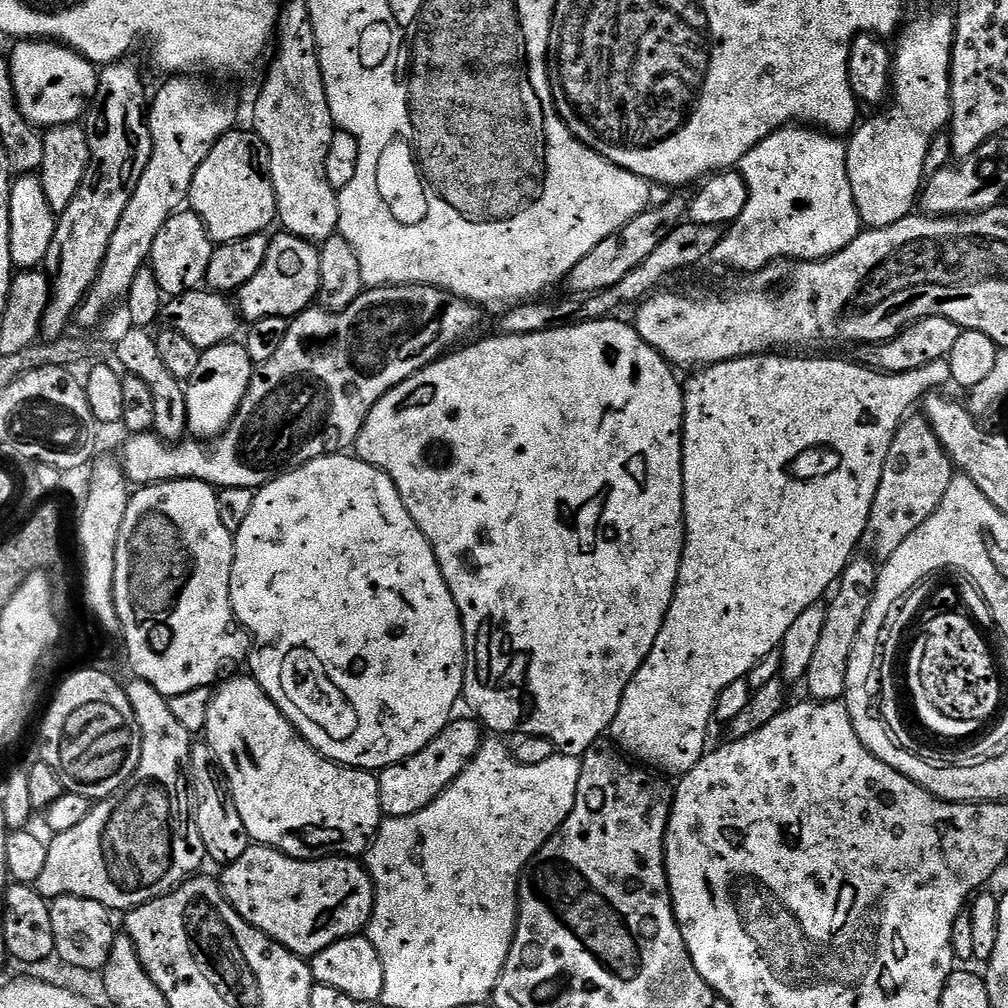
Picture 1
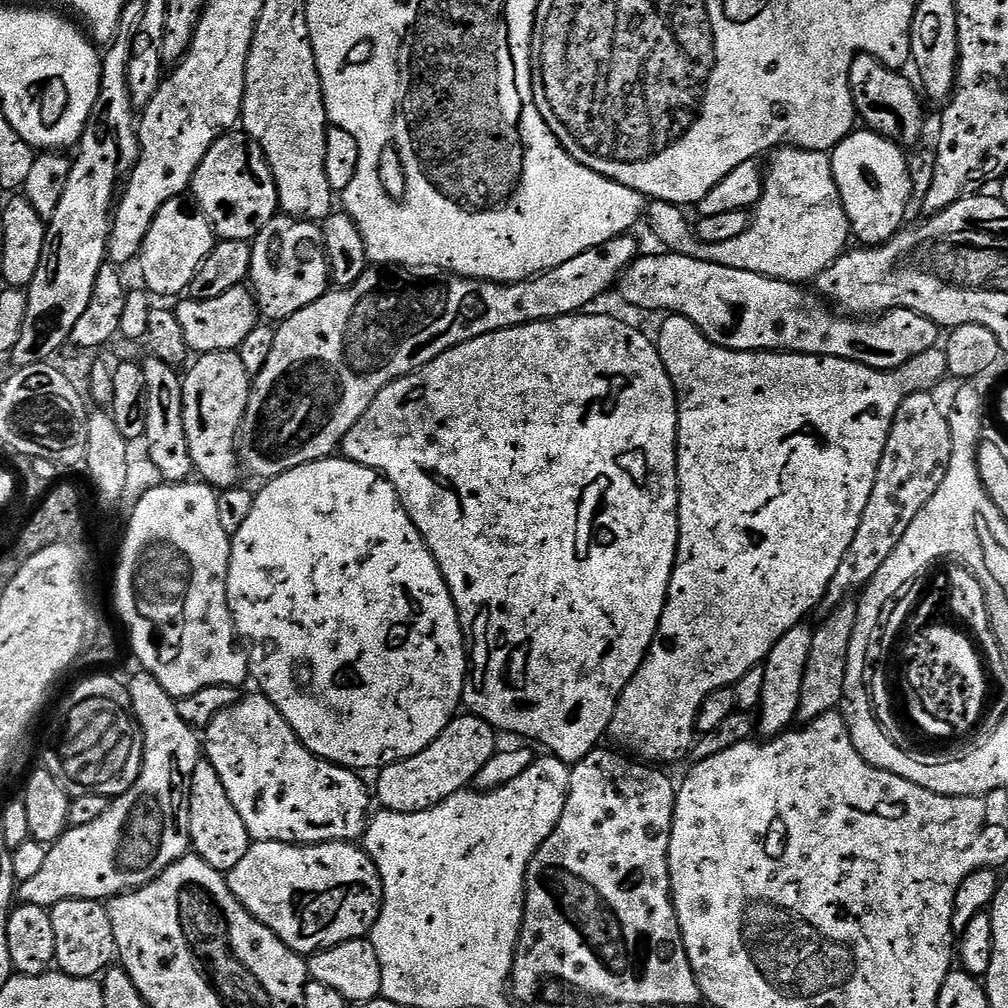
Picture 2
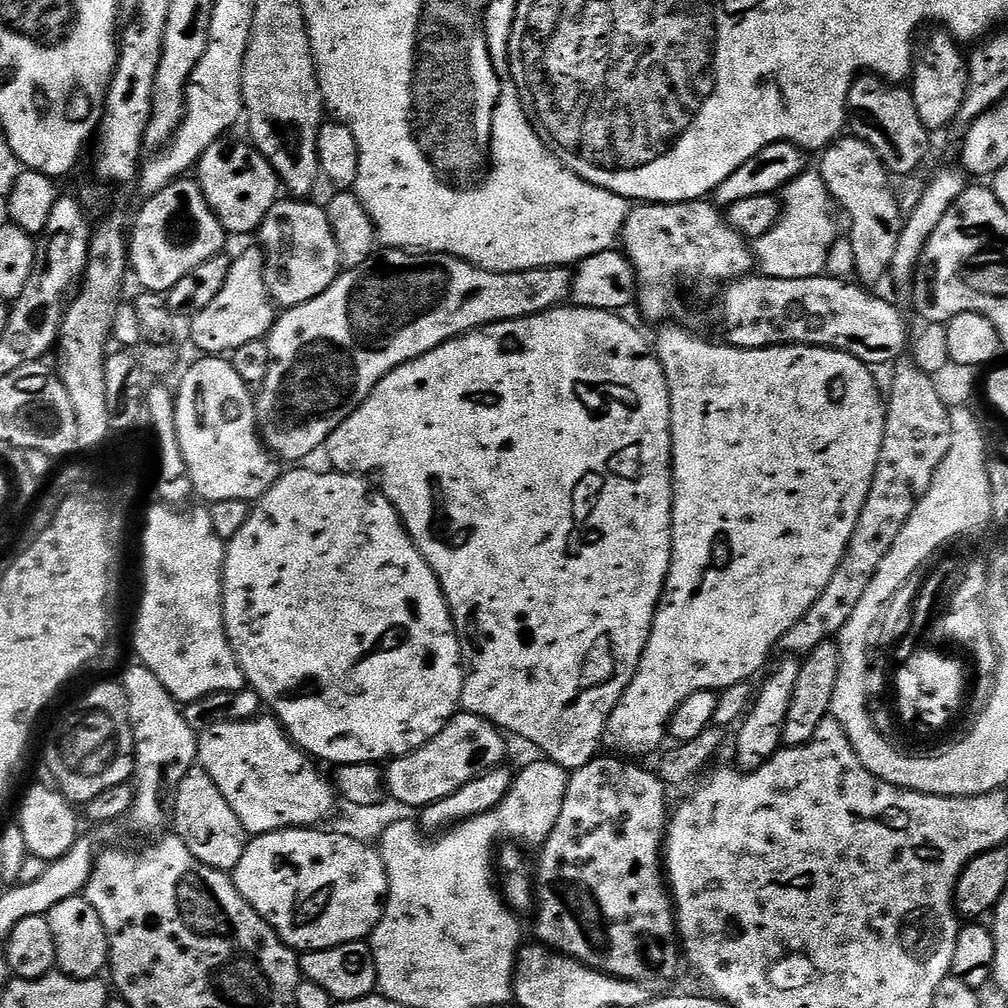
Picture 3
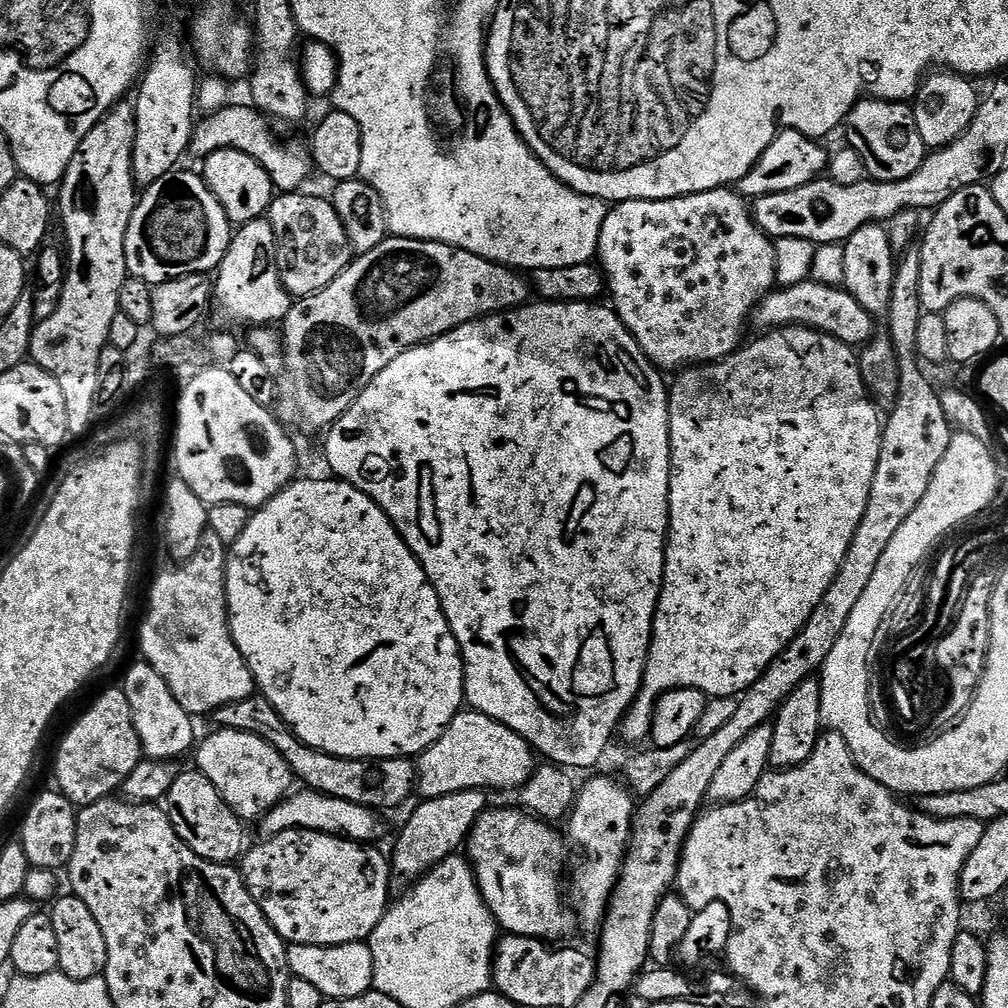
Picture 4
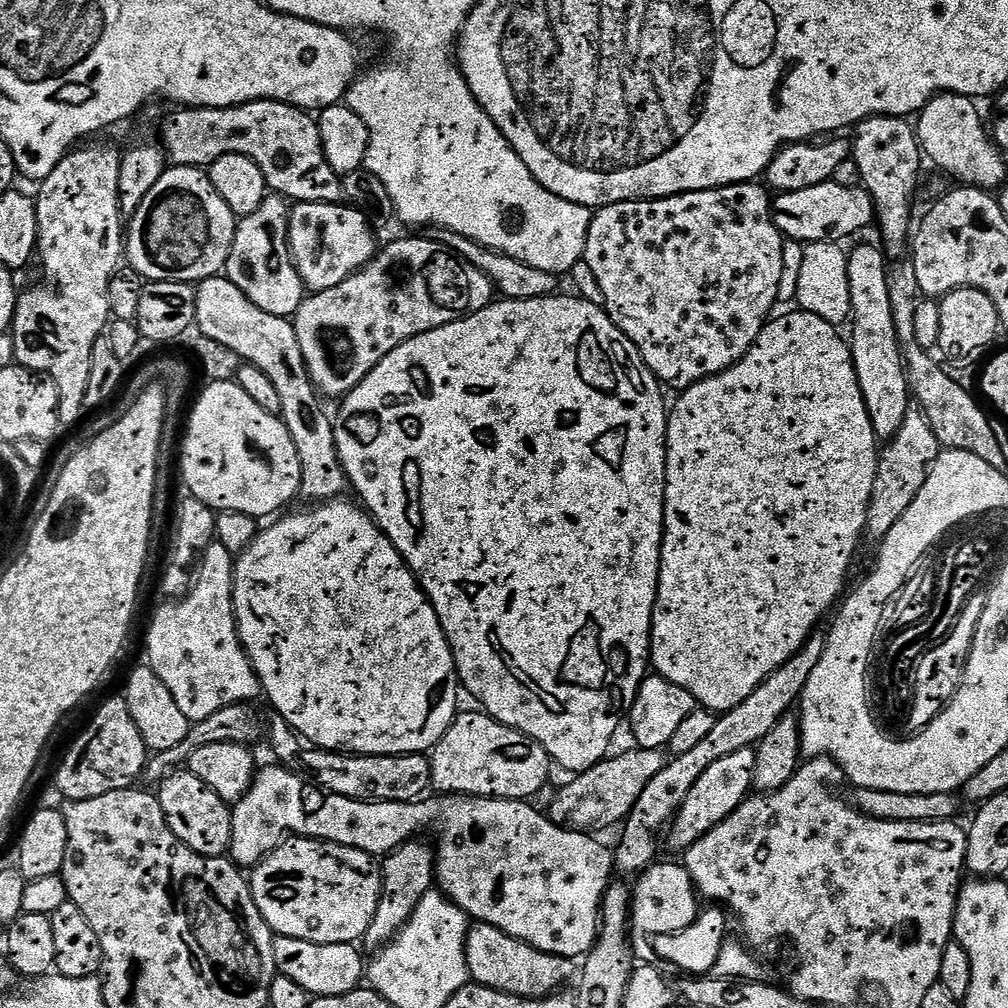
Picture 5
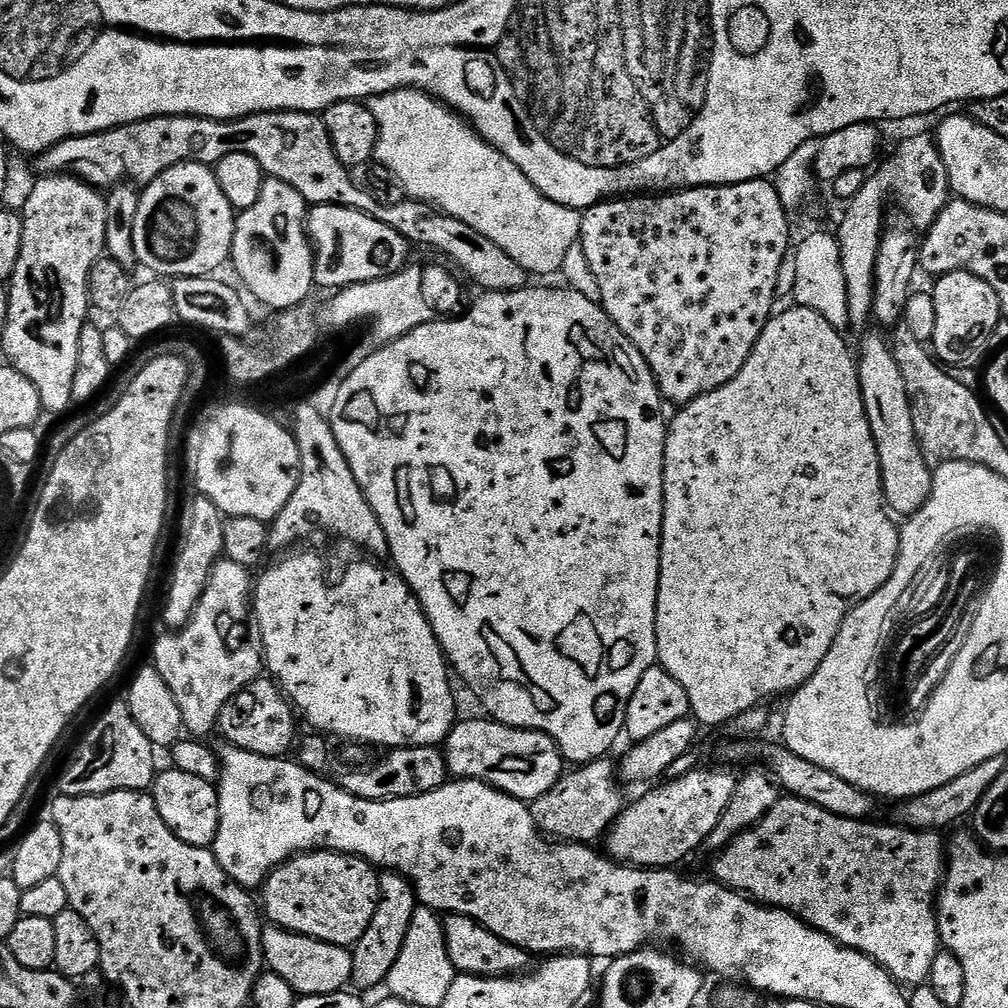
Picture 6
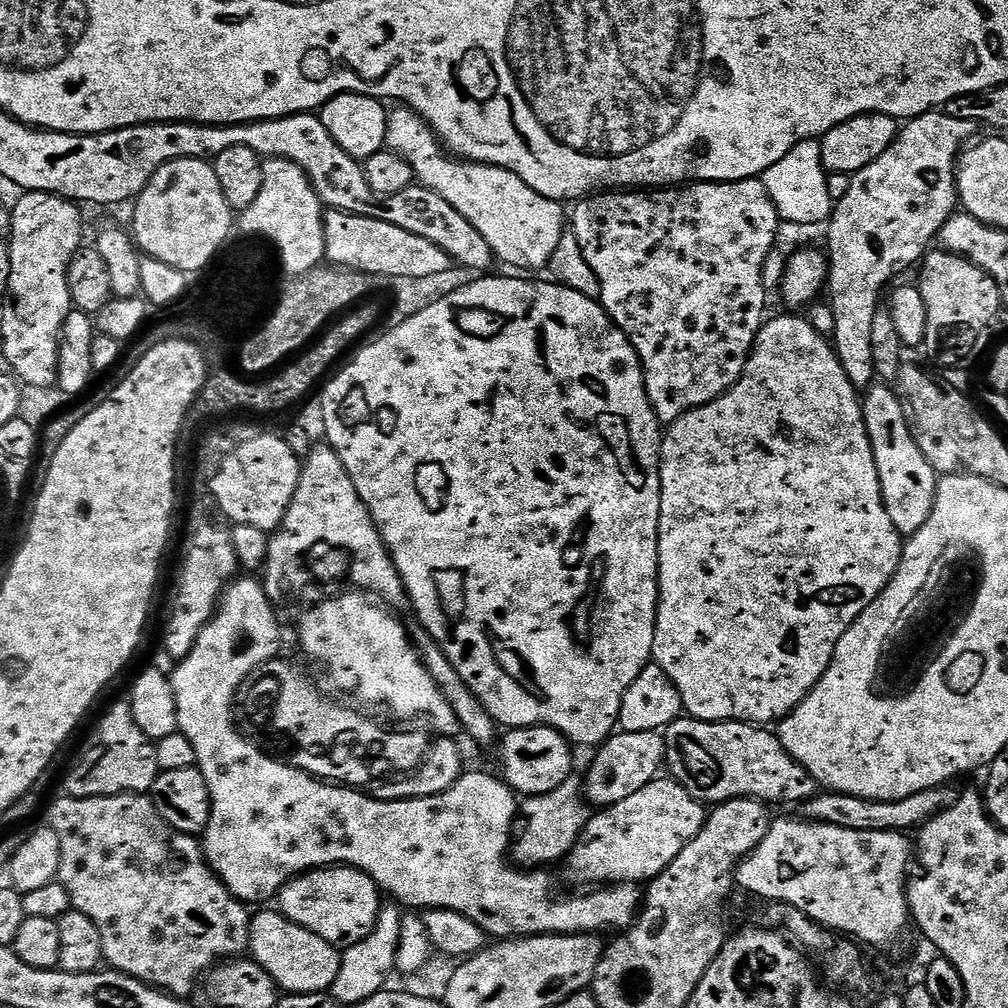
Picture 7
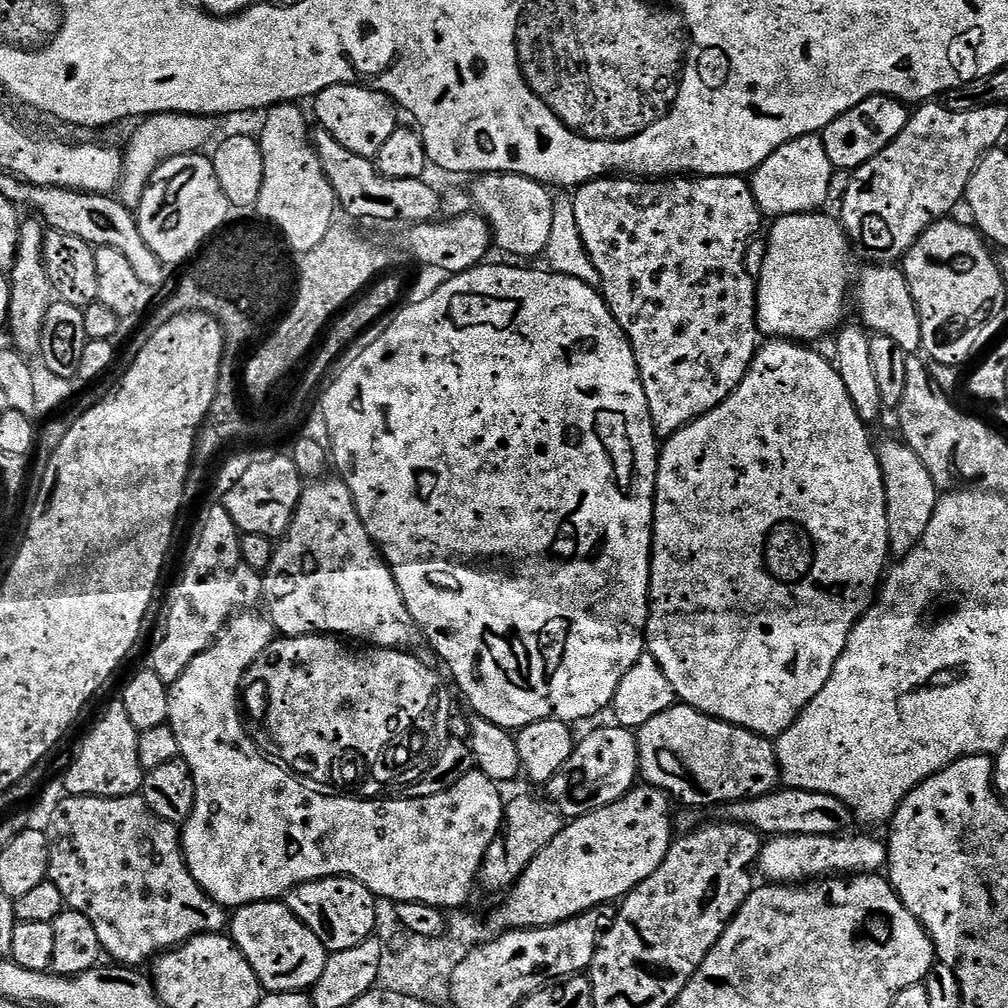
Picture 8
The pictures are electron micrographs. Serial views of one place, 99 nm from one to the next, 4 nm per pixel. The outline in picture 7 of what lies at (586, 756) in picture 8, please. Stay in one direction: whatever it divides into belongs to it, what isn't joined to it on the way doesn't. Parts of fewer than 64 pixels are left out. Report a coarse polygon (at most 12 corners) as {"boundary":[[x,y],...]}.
{"boundary":[[660,732],[613,733],[599,745],[584,793],[616,805],[657,779]]}

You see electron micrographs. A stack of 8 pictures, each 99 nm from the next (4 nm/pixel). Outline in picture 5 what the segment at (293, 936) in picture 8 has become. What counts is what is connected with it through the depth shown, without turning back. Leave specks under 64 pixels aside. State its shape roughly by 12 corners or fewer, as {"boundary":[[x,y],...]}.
{"boundary":[[276,936],[277,973],[309,997],[361,987],[356,944]]}

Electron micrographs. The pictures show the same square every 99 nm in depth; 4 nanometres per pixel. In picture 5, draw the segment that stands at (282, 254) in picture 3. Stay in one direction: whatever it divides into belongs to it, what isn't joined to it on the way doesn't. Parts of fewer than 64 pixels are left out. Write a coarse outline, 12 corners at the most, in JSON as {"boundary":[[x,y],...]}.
{"boundary":[[293,203],[288,245],[305,289],[336,288],[378,251],[347,203]]}

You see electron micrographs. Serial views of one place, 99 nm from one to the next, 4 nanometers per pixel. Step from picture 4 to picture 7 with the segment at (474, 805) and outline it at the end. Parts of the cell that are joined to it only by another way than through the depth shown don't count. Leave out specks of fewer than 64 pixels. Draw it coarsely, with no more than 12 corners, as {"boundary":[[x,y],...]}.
{"boundary":[[388,902],[374,930],[343,949],[330,994],[354,1006],[385,991],[402,912]]}

